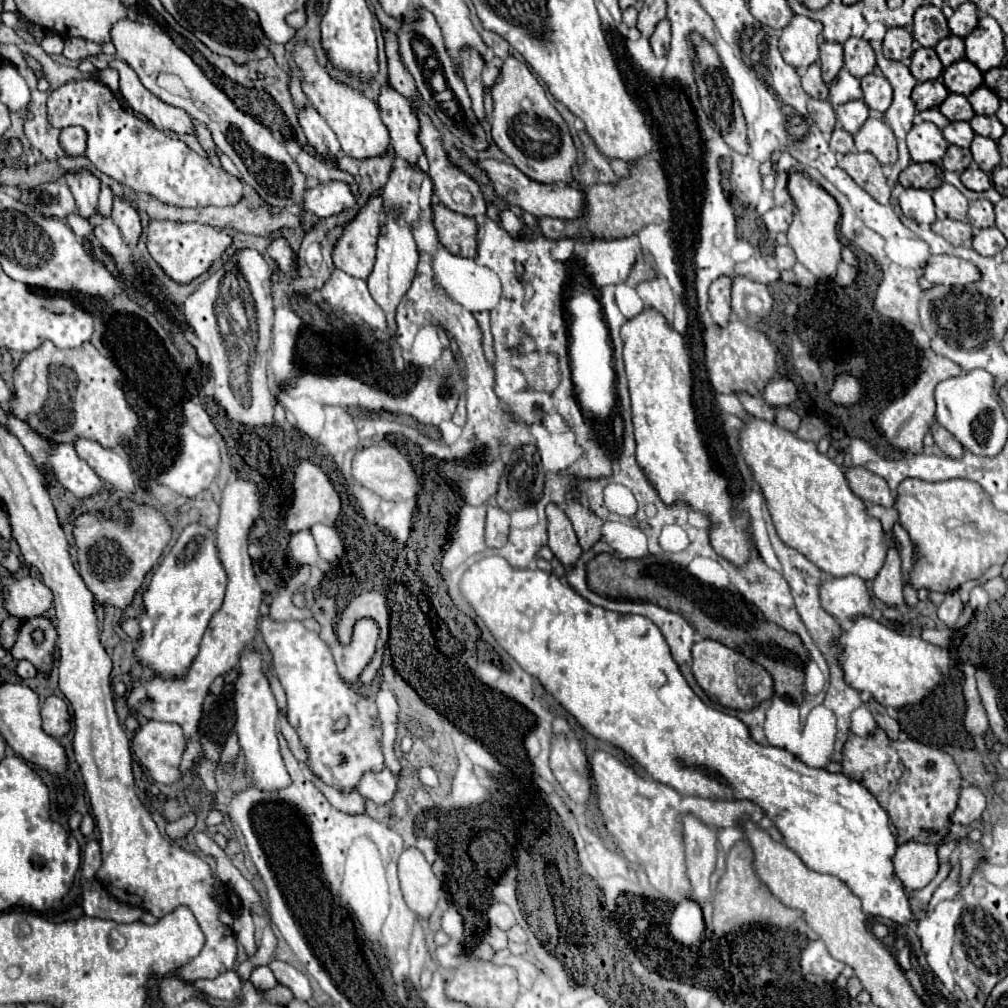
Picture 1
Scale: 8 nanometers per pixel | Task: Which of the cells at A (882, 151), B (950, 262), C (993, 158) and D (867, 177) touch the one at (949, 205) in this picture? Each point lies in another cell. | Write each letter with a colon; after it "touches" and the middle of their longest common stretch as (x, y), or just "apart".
A: apart
B: apart
C: apart
D: apart

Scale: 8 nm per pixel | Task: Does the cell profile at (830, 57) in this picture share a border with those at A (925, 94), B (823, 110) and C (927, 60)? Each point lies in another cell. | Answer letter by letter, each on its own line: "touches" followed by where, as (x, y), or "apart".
A: apart
B: apart
C: apart

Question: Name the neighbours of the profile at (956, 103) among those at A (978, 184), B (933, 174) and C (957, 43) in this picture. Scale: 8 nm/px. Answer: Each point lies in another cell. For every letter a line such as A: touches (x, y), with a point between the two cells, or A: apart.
A: apart
B: apart
C: apart

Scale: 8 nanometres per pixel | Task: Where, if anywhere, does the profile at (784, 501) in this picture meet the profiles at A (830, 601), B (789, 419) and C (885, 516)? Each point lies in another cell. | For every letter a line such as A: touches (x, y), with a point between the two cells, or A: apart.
A: touches (846, 575)
B: touches (783, 427)
C: touches (876, 518)

